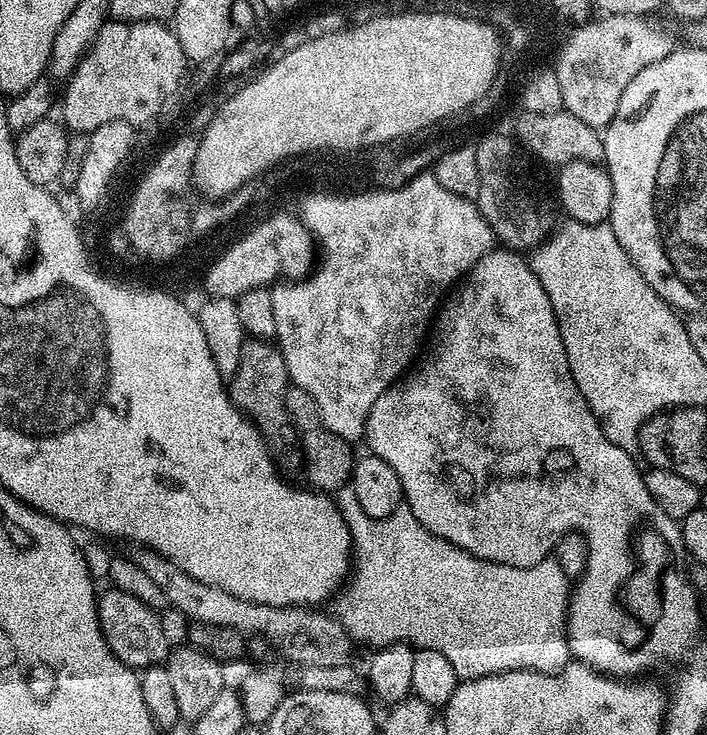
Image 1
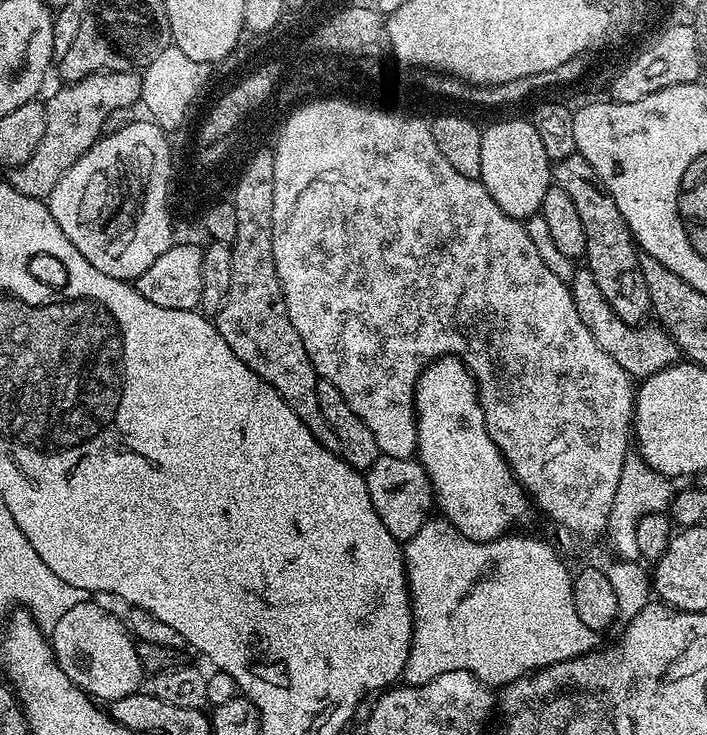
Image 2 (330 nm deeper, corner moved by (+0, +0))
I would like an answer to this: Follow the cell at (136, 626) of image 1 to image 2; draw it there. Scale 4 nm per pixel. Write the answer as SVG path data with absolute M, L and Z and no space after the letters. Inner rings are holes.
M89 602L74 606L74 610L66 610L66 614L62 614L62 618L58 618L58 622L51 625L50 643L61 670L93 700L111 702L141 691L143 684L140 683L146 680L146 673L142 662L138 662L137 641L129 632L127 623L121 617L119 620L114 613L107 612L102 605Z

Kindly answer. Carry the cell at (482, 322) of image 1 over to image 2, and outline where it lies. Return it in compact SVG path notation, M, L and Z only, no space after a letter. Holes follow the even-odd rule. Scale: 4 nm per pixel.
M440 356L424 368L424 373L418 378L416 383L416 456L420 465L426 470L426 474L432 483L432 495L435 507L439 515L445 520L449 520L455 528L466 538L486 542L487 540L497 540L499 536L511 533L515 524L524 524L528 520L528 508L530 509L530 497L525 492L523 486L516 481L516 476L512 472L512 467L504 460L504 456L494 446L494 442L488 437L488 423L484 420L484 411L480 405L480 394L476 391L476 379L468 371L468 367L460 361L459 356Z

